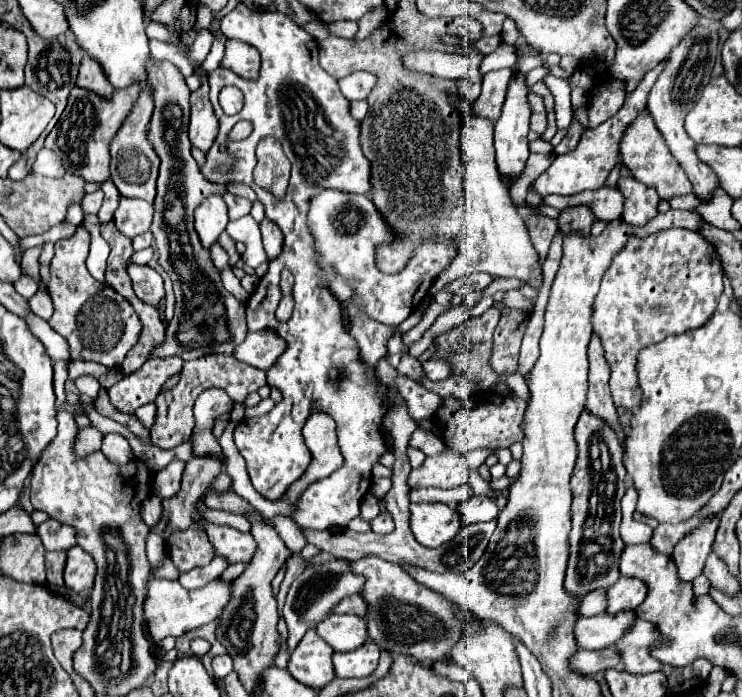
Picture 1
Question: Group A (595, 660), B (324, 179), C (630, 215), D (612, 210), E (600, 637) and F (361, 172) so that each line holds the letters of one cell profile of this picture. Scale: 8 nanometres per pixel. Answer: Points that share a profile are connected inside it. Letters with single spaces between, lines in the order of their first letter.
A
B F
C
D
E

